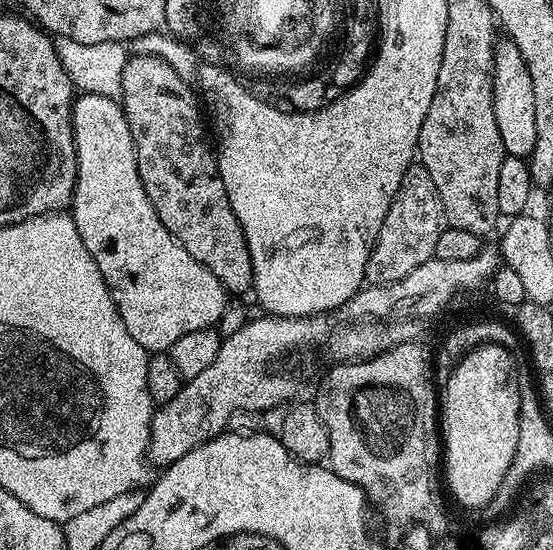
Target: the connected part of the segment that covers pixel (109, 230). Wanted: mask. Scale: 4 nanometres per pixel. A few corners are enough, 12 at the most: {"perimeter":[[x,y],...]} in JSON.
{"perimeter":[[72,106],[71,220],[149,353],[224,289],[161,225],[122,106]]}

